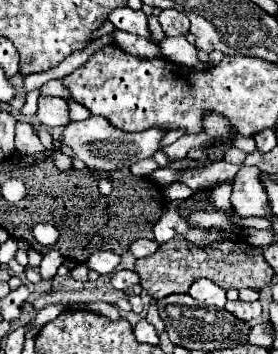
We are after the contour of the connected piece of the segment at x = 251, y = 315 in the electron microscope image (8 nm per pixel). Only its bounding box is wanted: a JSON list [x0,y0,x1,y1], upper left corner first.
[226,300,262,322]

